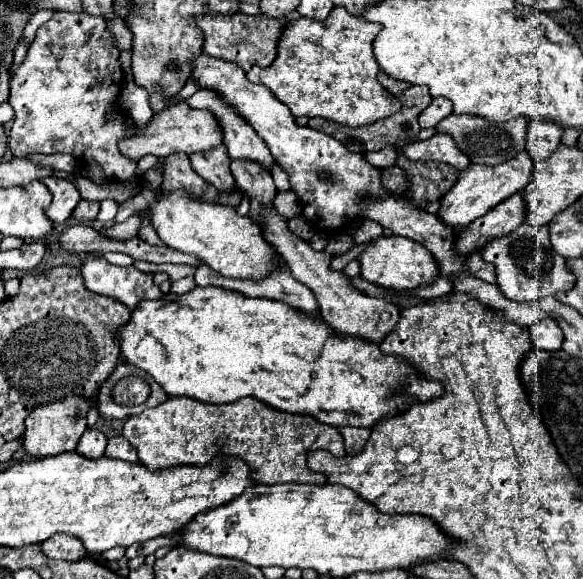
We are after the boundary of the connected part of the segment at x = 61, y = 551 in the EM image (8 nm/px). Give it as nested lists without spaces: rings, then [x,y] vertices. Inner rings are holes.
[[[64,533],[44,541],[42,553],[50,559],[66,559],[66,561],[78,561],[78,559],[86,557],[84,545],[76,537],[70,537],[70,535],[64,535]]]

